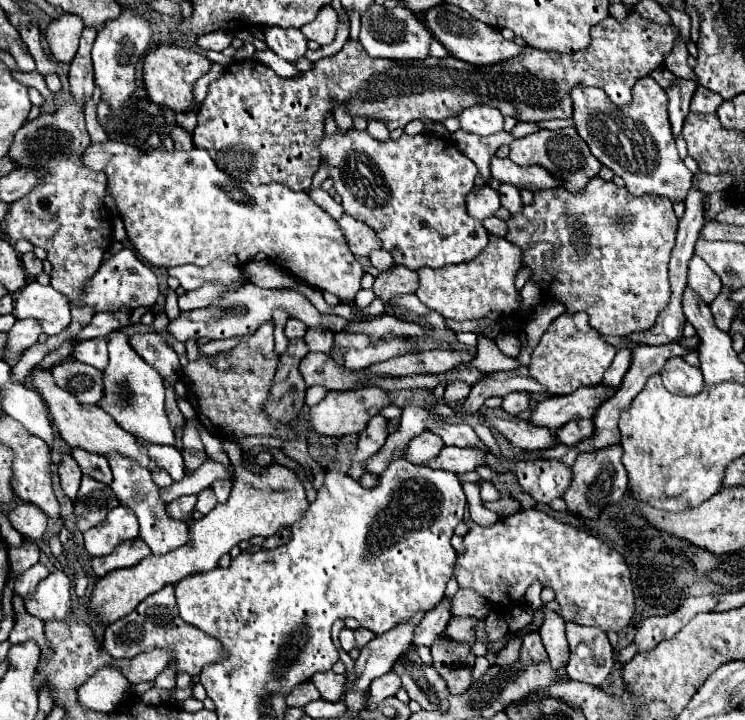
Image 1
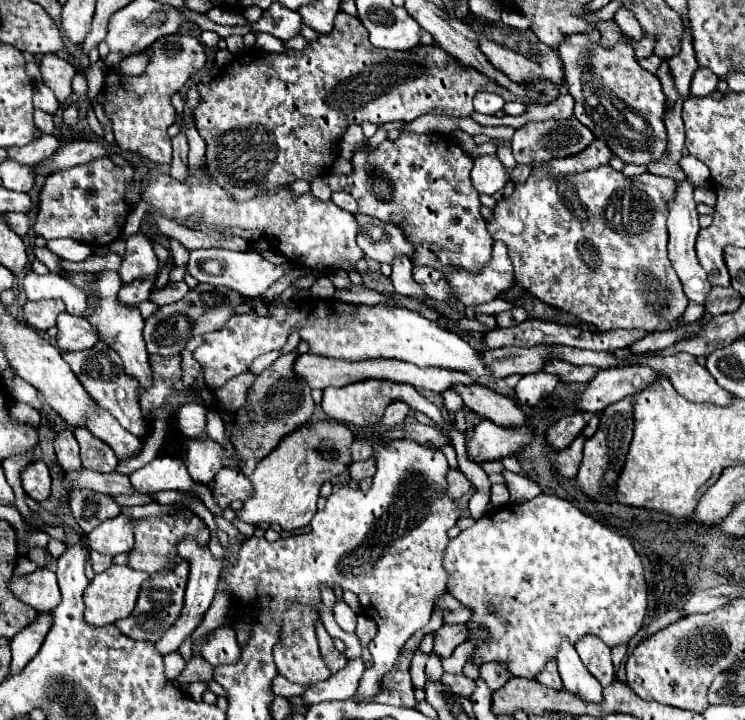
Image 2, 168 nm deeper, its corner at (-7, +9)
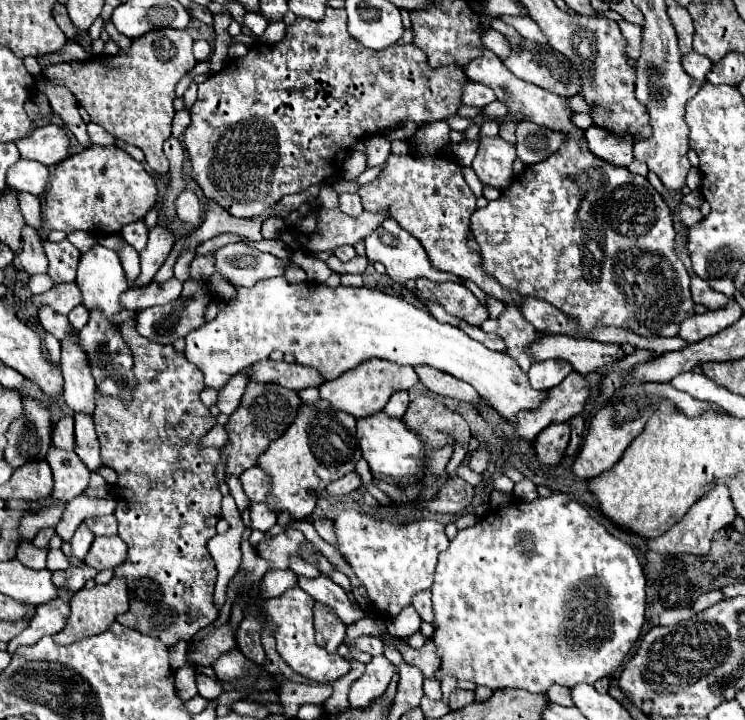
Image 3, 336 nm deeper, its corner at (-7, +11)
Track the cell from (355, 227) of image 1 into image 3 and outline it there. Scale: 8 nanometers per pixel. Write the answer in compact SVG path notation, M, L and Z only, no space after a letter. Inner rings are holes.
M395 219L383 221L383 223L365 239L365 247L367 247L367 257L369 257L371 261L383 263L385 269L387 269L387 275L389 275L395 283L401 283L401 285L403 285L405 281L409 281L409 279L419 279L419 277L425 277L425 279L431 279L431 281L434 282L454 281L462 283L461 279L455 277L453 273L439 273L439 271L431 265L431 261L429 261L425 249L423 249L423 245L419 245L419 241L417 241L415 237L411 237L411 233L407 233Z

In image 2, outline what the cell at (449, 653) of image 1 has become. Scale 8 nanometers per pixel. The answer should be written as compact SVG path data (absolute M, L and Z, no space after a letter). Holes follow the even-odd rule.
M443 673L441 681L445 685L449 685L449 689L455 693L455 695L463 695L463 697L469 697L475 689L475 683L473 679L465 677L463 673L457 673L457 675L451 675L451 673Z

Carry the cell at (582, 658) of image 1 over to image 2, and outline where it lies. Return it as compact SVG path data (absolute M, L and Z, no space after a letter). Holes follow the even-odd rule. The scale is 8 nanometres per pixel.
M585 635L575 645L583 665L589 669L589 673L607 687L615 679L615 669L611 661L611 649L595 635Z

